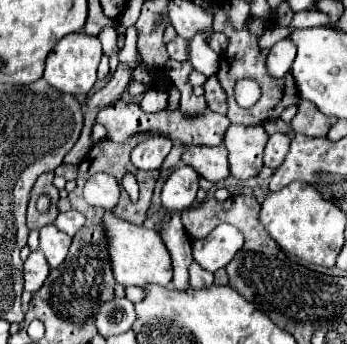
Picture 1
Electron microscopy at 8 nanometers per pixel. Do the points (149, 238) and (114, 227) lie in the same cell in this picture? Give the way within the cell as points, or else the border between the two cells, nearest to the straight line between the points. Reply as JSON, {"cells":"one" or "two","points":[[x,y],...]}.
{"cells":"one","points":[[132,240]]}

